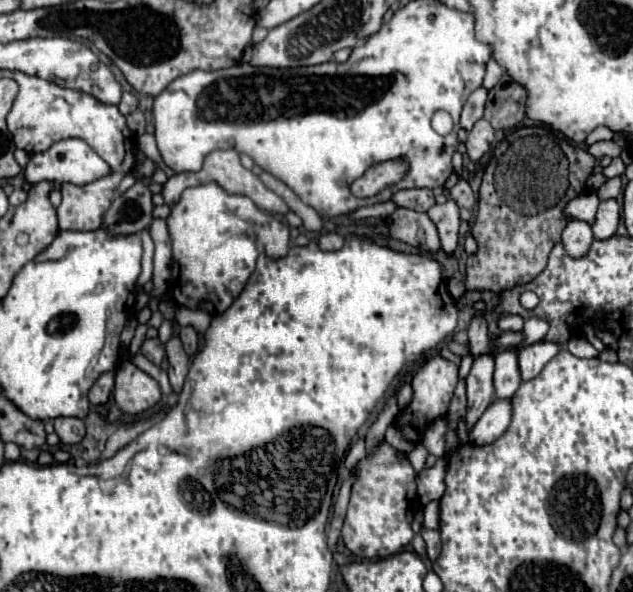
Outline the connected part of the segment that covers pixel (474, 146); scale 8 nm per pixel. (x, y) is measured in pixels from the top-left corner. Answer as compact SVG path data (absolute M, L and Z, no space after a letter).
M481 118L481 120L473 126L473 130L469 132L469 136L467 136L467 142L465 142L465 146L467 146L467 156L469 156L471 160L479 160L479 158L489 150L489 146L491 146L493 140L495 140L495 130L493 130L493 126L491 126L485 118Z

